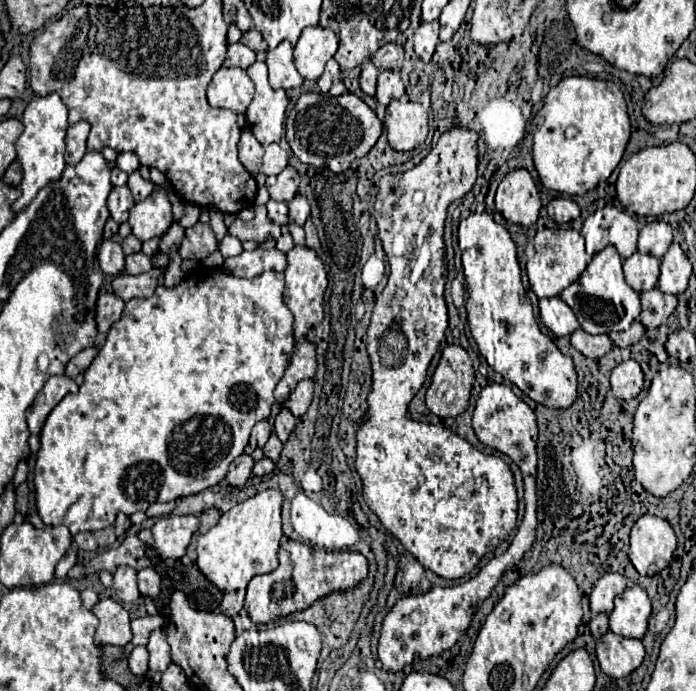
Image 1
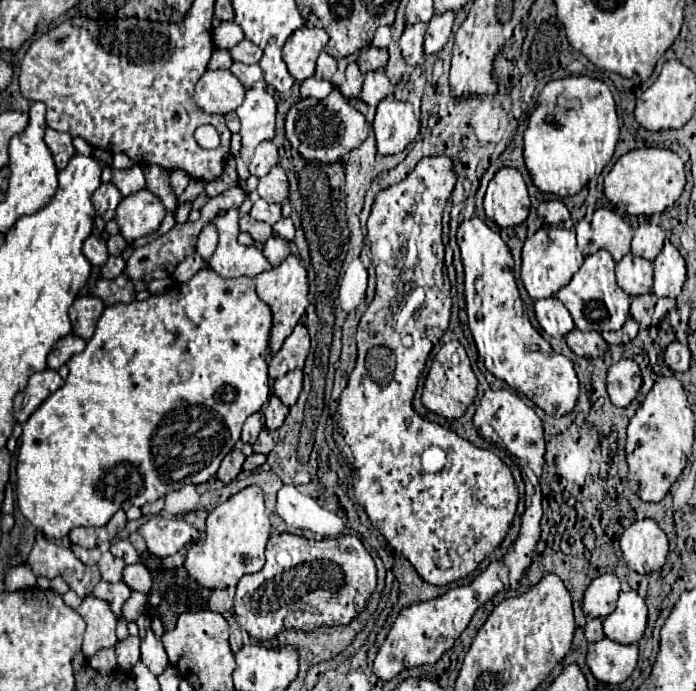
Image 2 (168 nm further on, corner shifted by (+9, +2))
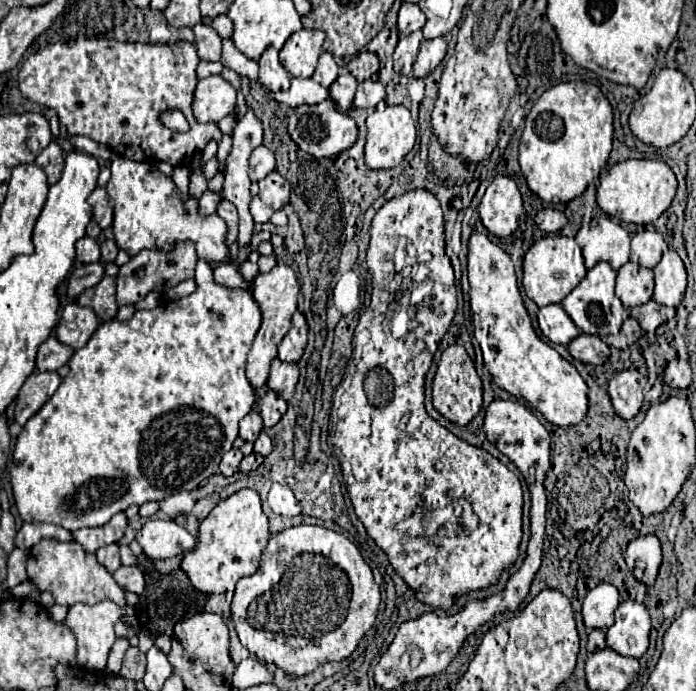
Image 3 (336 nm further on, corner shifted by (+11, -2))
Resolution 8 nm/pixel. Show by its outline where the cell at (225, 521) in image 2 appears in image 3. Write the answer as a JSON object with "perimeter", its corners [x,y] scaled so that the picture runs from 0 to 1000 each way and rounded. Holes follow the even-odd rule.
{"perimeter":[[[343,709],[315,726],[286,761],[283,790],[266,799],[260,822],[274,845],[295,860],[335,860],[338,845],[349,834],[361,834],[372,822],[372,808],[386,781],[384,747],[375,738],[375,721],[366,709]]]}

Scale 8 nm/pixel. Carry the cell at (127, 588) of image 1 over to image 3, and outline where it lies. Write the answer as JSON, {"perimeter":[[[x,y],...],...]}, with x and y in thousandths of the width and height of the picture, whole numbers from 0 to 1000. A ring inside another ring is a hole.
{"perimeter":[[[157,787],[157,790],[148,790],[145,796],[139,796],[139,810],[142,816],[148,816],[154,822],[157,831],[162,831],[171,819],[174,819],[174,810],[171,810],[171,790],[168,787]]]}

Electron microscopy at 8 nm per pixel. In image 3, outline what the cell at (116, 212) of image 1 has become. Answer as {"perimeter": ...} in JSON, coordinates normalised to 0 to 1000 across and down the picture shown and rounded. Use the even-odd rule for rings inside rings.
{"perimeter":[[[139,269],[128,284],[128,295],[134,298],[134,315],[139,318],[139,324],[148,333],[154,327],[159,327],[159,321],[162,321],[162,295],[159,295],[159,287],[157,287],[154,275]]]}

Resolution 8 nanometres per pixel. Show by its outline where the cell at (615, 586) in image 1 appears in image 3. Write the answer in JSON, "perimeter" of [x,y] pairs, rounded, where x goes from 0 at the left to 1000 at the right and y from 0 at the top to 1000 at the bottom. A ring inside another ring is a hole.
{"perimeter":[[[866,842],[846,854],[838,868],[838,900],[846,912],[872,912],[881,903],[881,886],[889,874],[889,857],[881,845]]]}

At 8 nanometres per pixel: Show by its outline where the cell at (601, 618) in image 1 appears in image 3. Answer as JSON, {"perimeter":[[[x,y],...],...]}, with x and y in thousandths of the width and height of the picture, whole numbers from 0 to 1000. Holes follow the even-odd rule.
{"perimeter":[[[855,909],[846,915],[846,926],[843,926],[843,941],[846,944],[855,944],[855,941],[866,941],[872,932],[869,932],[869,915]]]}

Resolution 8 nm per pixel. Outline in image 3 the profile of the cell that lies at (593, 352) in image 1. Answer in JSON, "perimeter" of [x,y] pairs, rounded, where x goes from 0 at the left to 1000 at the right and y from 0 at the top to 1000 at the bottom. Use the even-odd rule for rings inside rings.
{"perimeter":[[[832,483],[826,492],[815,498],[818,512],[841,527],[866,527],[875,518],[875,501],[861,489],[861,486],[846,486],[846,483]]]}

